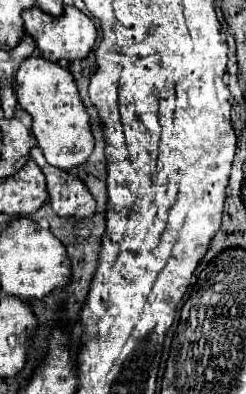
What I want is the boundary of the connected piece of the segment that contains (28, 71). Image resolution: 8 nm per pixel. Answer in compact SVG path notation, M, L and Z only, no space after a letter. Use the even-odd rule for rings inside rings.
M43 57L25 59L17 71L17 99L19 107L33 117L33 135L49 165L71 171L89 159L93 151L92 128L69 69Z

